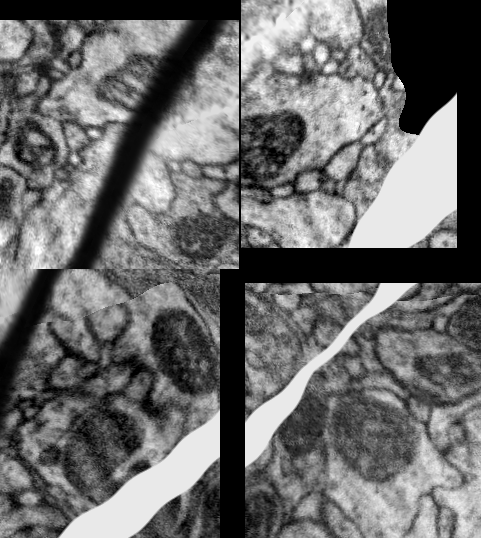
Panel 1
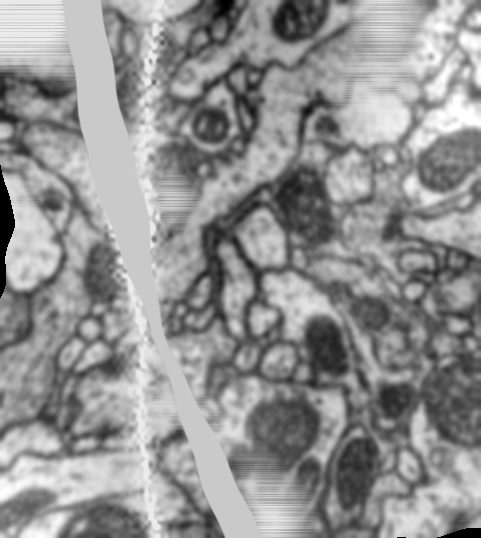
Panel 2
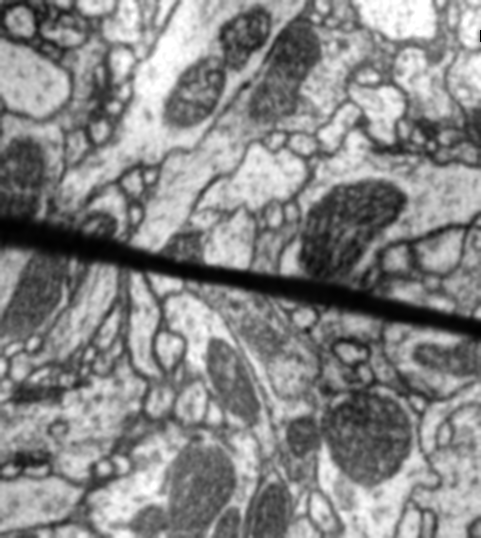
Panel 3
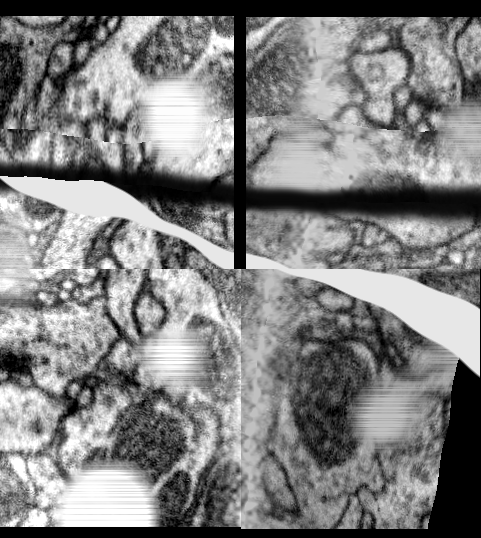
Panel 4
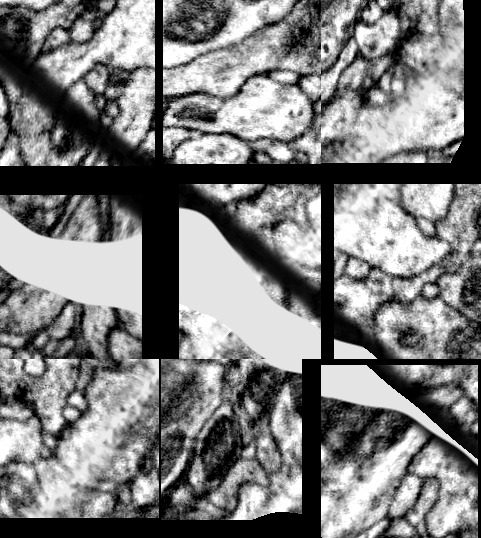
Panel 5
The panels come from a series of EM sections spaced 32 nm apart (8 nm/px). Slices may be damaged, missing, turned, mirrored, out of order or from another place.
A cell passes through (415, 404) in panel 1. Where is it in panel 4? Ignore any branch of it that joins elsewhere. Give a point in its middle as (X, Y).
(388, 375)

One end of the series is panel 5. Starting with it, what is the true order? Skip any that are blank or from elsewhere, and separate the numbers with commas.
5, 2, 3, 4, 1

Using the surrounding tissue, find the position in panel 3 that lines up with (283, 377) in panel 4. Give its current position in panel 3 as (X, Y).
(320, 429)

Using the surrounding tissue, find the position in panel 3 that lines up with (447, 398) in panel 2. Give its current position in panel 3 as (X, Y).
(346, 435)

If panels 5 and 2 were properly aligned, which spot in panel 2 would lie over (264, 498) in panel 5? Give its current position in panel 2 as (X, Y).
(405, 505)

